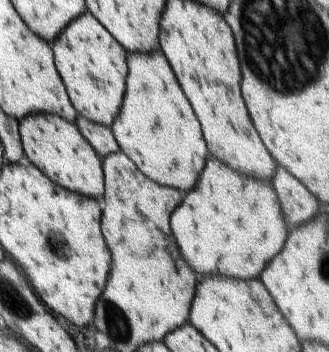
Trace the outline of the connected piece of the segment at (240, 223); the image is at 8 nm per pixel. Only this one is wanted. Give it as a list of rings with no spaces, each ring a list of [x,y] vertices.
[[[215,158],[207,160],[207,166],[199,176],[197,186],[188,191],[189,194],[184,193],[181,206],[175,208],[170,218],[171,230],[177,240],[179,252],[199,279],[207,274],[221,274],[229,278],[241,278],[241,280],[259,279],[265,264],[269,264],[269,260],[277,252],[281,252],[289,229],[284,222],[277,192],[271,186],[273,186],[271,180],[249,178],[241,172],[235,172],[227,164],[221,164]]]

